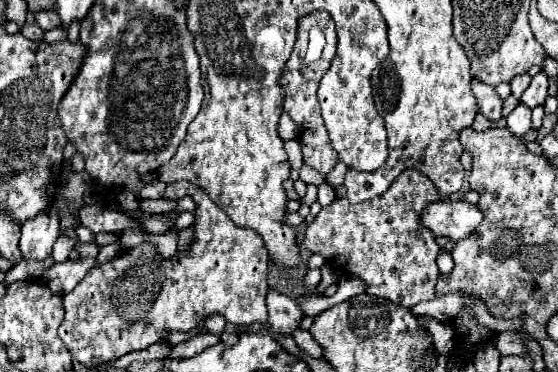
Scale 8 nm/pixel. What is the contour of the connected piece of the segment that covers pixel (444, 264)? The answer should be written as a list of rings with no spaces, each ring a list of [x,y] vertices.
[[[440,251],[438,255],[438,269],[442,275],[450,275],[452,273],[452,267],[454,267],[454,261],[452,261],[452,253],[446,253],[446,251]]]

